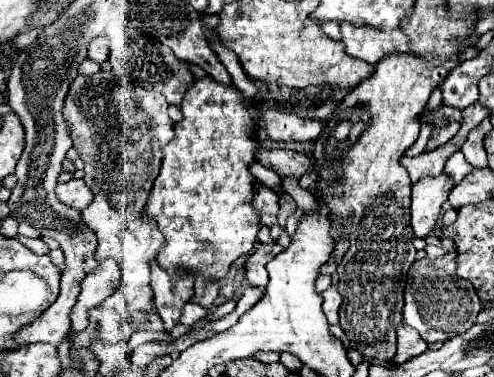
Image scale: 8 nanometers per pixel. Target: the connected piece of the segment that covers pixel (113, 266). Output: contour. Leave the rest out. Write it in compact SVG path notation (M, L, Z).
M115 259L101 261L87 277L81 281L81 293L71 311L71 327L83 331L87 327L87 311L101 301L105 301L119 287L119 263Z

